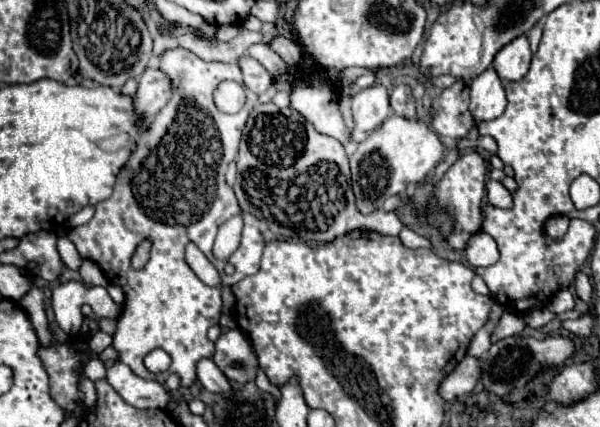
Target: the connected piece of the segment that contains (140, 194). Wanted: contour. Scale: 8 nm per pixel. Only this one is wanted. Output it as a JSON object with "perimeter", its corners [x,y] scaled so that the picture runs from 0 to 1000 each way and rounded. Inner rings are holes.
{"perimeter":[[[305,110],[275,119],[265,138],[265,162],[285,180],[288,227],[228,321],[218,372],[195,410],[188,457],[162,475],[145,532],[118,536],[115,560],[138,607],[162,616],[178,658],[198,667],[208,686],[205,728],[188,785],[195,841],[215,855],[232,883],[272,902],[285,874],[295,874],[302,906],[318,906],[328,892],[328,864],[322,855],[335,836],[355,836],[358,813],[345,794],[345,775],[365,756],[372,705],[368,677],[335,663],[312,621],[312,569],[325,569],[345,597],[368,639],[372,667],[392,667],[405,649],[428,639],[442,578],[432,546],[432,513],[402,494],[388,443],[375,429],[378,391],[395,363],[402,311],[415,260],[428,241],[428,222],[412,208],[412,241],[398,265],[368,265],[355,241],[355,213],[375,185],[405,194],[402,157],[395,148],[338,143]],[[392,504],[405,504],[408,518],[402,574],[382,611],[362,611],[352,593],[362,536]],[[242,555],[255,564],[252,602],[245,625],[228,635],[215,611]],[[375,616],[392,621],[388,644],[372,635]],[[255,817],[272,817],[285,831],[285,859],[275,874],[255,878],[242,864],[238,836]]]}

